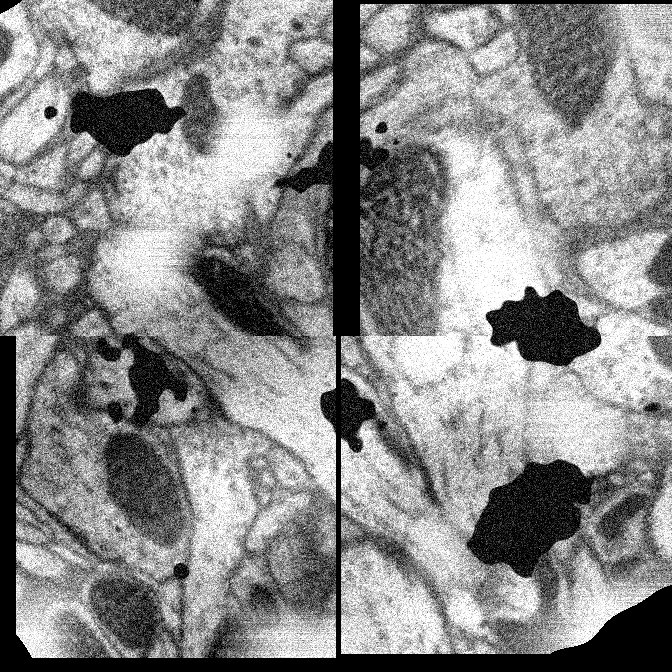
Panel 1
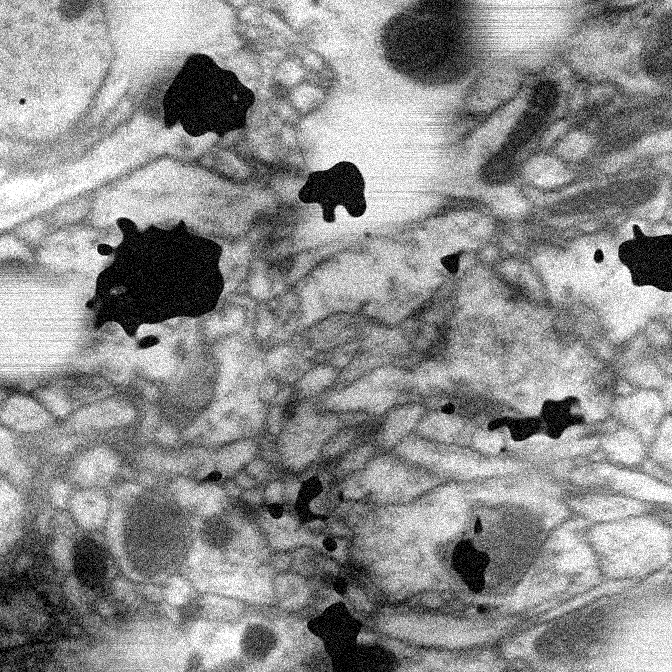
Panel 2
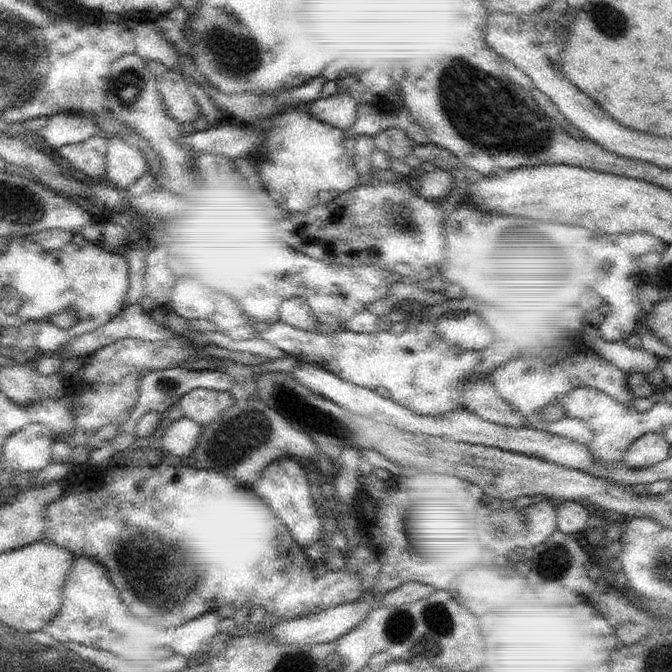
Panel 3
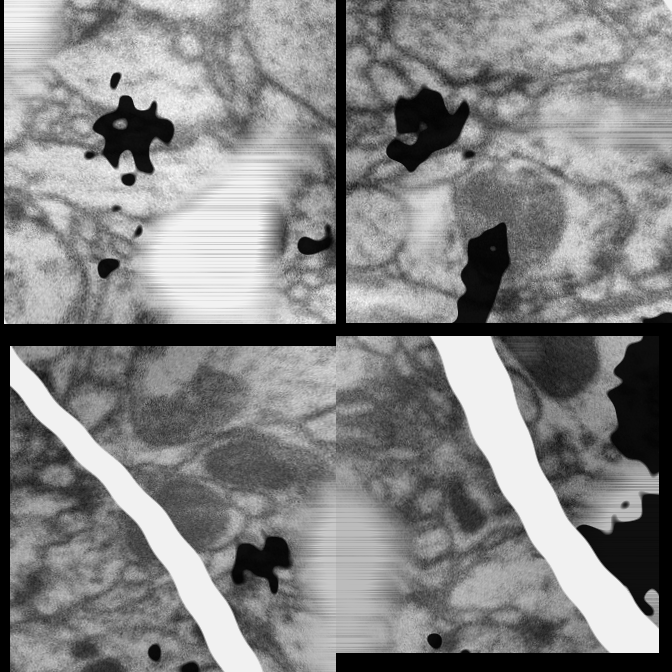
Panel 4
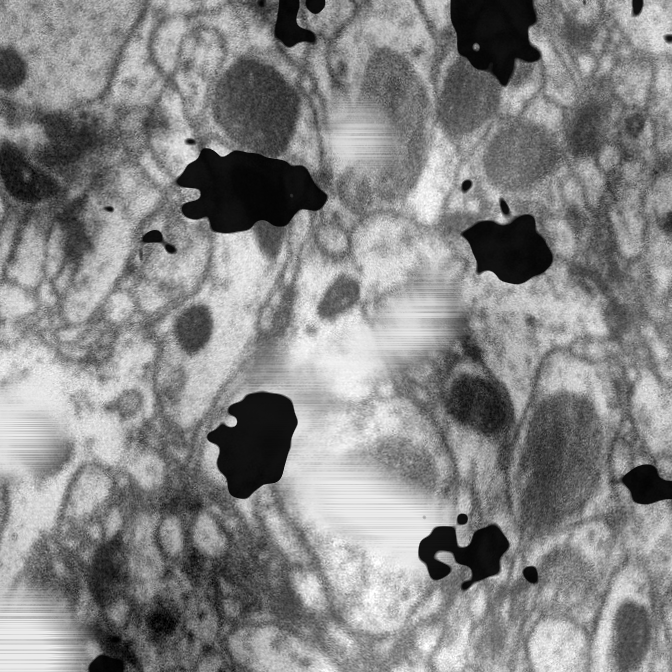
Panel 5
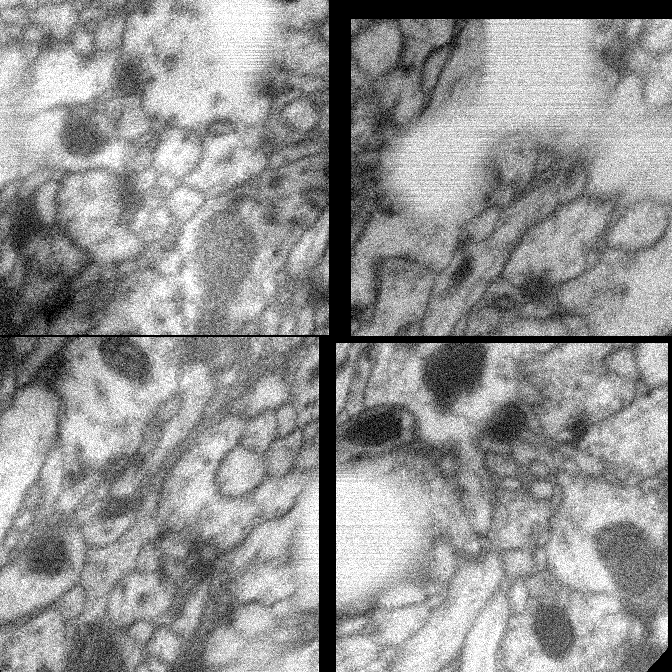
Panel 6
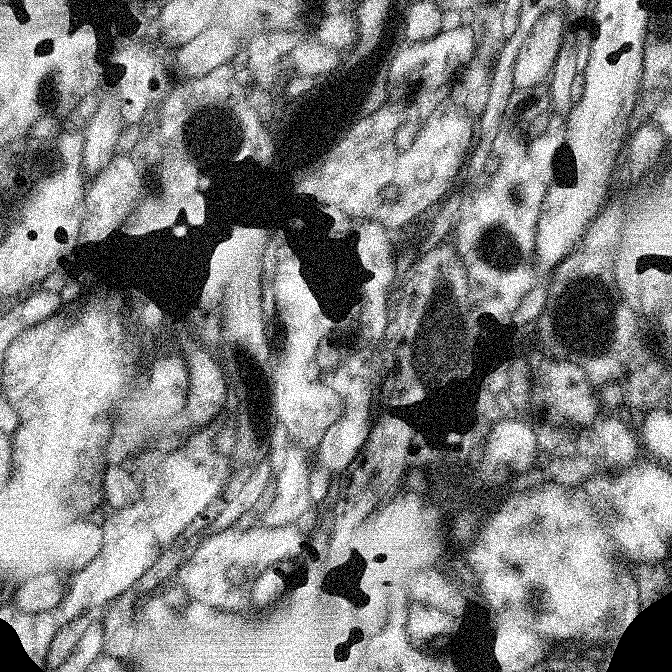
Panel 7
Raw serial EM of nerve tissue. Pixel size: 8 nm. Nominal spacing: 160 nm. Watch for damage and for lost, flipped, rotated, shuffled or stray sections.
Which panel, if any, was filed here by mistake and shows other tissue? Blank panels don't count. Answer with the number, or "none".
1

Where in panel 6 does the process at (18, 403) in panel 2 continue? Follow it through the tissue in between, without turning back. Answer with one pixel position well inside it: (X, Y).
(164, 646)

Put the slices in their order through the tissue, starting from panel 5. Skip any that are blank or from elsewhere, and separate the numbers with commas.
5, 4, 2, 3, 7, 6

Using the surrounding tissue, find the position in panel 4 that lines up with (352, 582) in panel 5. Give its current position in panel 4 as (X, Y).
(447, 5)

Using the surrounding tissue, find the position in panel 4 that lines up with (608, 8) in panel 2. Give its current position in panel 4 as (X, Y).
(392, 342)

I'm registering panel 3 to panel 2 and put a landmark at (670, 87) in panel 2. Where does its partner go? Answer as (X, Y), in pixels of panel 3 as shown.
(10, 96)

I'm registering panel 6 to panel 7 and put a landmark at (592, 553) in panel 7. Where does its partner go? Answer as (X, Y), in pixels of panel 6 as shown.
(147, 65)

